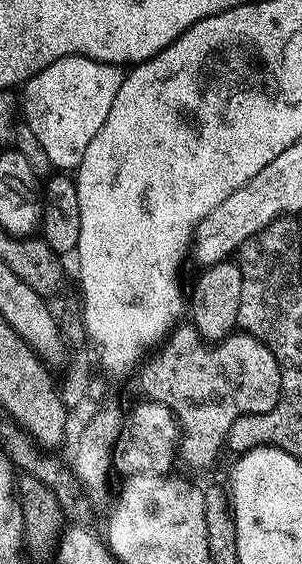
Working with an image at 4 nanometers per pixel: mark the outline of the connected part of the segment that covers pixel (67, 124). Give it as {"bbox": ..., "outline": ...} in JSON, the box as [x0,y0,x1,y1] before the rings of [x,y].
{"bbox":[22,55,124,172],"outline":[[[73,55],[60,58],[22,85],[24,125],[37,137],[54,169],[71,172],[82,162],[87,145],[107,120],[124,75],[109,62]]]}

